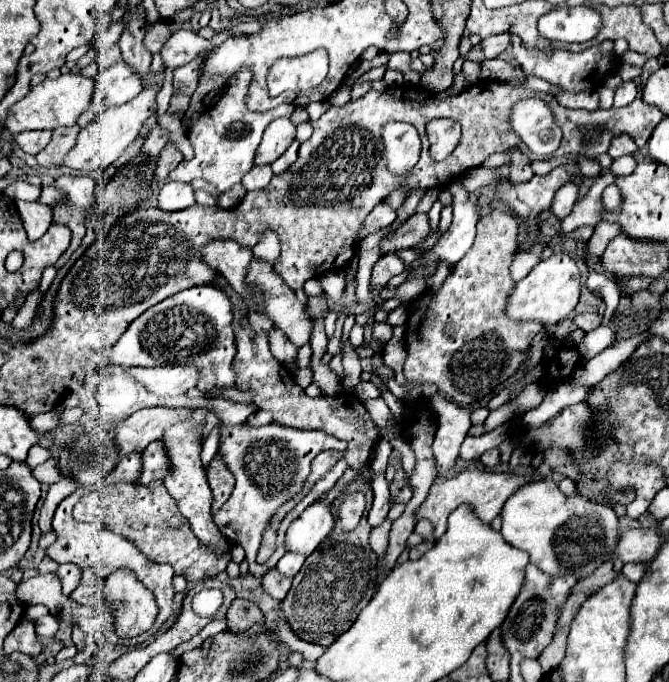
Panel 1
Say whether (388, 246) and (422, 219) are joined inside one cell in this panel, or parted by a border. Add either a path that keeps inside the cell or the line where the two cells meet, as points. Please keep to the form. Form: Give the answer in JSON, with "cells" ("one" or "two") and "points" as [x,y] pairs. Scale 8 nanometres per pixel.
{"cells":"one","points":[[390,245],[405,241]]}

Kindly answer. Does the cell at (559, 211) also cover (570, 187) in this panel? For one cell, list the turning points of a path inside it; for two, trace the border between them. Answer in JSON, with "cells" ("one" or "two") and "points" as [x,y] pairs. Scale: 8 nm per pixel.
{"cells":"one","points":[[565,199]]}

